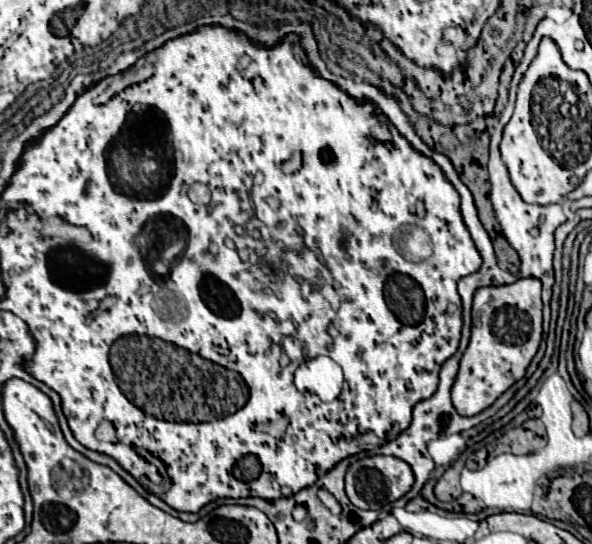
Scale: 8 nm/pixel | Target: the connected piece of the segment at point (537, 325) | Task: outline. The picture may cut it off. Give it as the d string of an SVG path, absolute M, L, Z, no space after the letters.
M520 278L514 284L480 288L474 294L472 306L472 338L460 360L460 370L452 386L452 404L462 416L476 416L490 408L514 382L522 380L528 364L536 356L542 342L542 300L540 282L534 278Z

